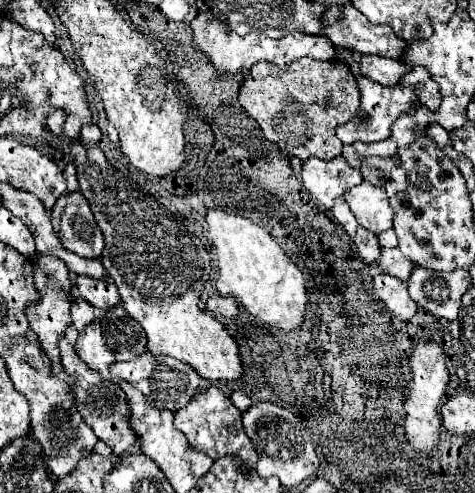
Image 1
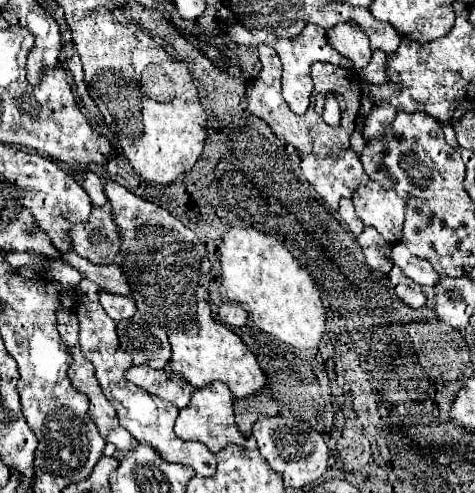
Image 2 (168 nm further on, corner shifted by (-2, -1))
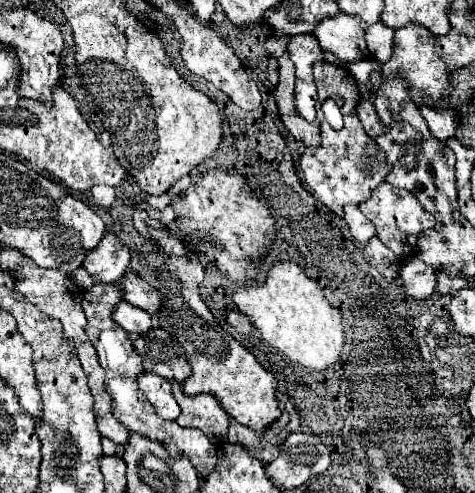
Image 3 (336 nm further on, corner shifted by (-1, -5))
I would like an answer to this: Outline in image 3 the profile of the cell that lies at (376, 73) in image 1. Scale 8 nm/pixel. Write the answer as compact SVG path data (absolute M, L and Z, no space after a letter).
M362 60L362 62L356 62L356 64L348 64L348 70L356 78L356 82L368 82L370 72L372 72L370 64L372 64L372 60Z

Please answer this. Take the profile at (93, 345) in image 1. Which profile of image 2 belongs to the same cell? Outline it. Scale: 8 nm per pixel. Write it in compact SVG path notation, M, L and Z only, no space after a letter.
M91 280L79 282L77 300L75 300L75 314L79 318L79 344L81 344L81 354L95 366L97 380L99 380L103 392L107 394L107 398L111 400L111 404L115 406L119 422L123 424L123 428L127 428L137 438L137 442L153 446L157 450L159 458L163 458L165 462L191 466L197 476L215 474L215 466L217 466L215 454L205 444L187 442L187 440L181 440L175 436L173 424L177 418L177 408L171 402L165 402L151 394L145 394L141 388L137 388L135 384L125 380L125 370L131 366L131 356L119 348L115 322L111 318L107 318L105 310L101 308L97 292L99 292L99 286L95 282L91 282Z

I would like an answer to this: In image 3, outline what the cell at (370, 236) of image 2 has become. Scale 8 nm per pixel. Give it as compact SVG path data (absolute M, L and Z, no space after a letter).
M376 236L364 248L364 256L366 256L366 260L368 260L370 266L374 266L374 268L380 270L380 274L390 276L390 278L398 276L398 270L402 266L400 258L394 252L390 252Z

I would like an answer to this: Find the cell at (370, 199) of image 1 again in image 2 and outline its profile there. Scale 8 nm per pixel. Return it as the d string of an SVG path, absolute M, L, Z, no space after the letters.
M367 182L355 190L351 200L365 226L377 228L391 244L401 240L405 202L393 190L381 188L377 182Z

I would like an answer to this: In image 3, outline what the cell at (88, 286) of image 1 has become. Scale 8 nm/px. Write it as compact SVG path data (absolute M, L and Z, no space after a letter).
M120 302L116 306L114 322L118 322L132 336L142 336L152 328L152 316L128 302Z

